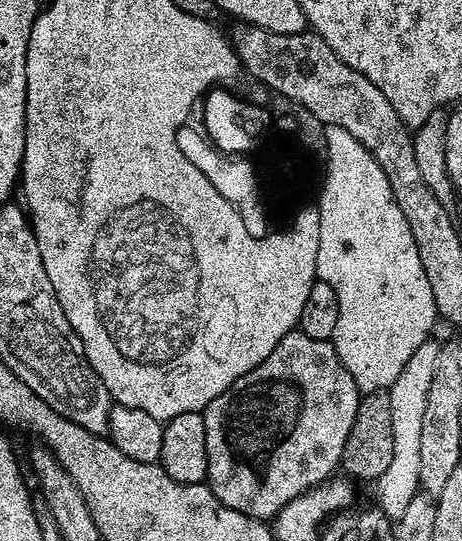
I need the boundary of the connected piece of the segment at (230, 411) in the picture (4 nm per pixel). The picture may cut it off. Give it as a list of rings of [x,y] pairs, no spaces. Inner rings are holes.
[[[293,330],[277,342],[265,362],[237,378],[229,390],[203,409],[207,487],[225,506],[255,520],[270,521],[293,498],[322,484],[334,468],[340,467],[345,438],[349,438],[353,418],[357,418],[360,395],[353,374],[345,370],[331,340],[309,338],[300,330]]]

